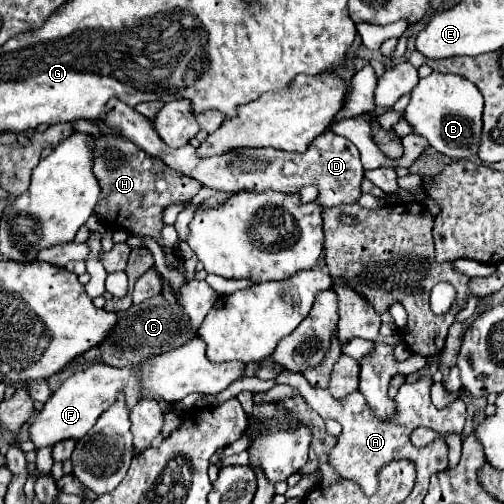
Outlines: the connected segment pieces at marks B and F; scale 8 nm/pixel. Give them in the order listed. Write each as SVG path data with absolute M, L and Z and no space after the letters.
M431 72L411 90L411 100L403 110L403 120L409 122L411 134L423 136L439 154L451 160L469 160L477 156L479 150L481 112L483 96L473 82L457 74Z
M99 364L69 376L47 400L37 418L29 424L29 440L35 444L35 450L43 446L55 446L57 442L67 438L79 440L81 436L85 436L85 432L89 432L89 428L93 428L93 424L97 422L97 416L101 416L101 412L105 412L105 408L113 404L115 394L121 388L125 388L125 396L129 396L129 408L133 408L137 404L137 378L133 376L131 368L113 368Z

